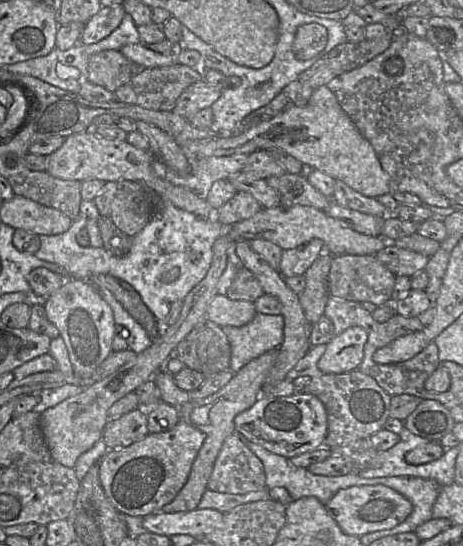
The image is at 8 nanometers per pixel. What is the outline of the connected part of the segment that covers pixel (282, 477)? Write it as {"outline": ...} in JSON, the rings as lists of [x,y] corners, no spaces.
{"outline":[[[239,434],[240,440],[261,460],[266,474],[266,488],[284,487],[289,492],[292,500],[297,500],[302,497],[314,496],[325,506],[331,498],[340,489],[345,489],[351,486],[365,486],[380,484],[381,477],[377,478],[362,478],[357,474],[346,474],[343,476],[322,476],[312,474],[307,468],[297,467],[292,464],[289,458],[272,453],[248,440],[244,435]]]}

